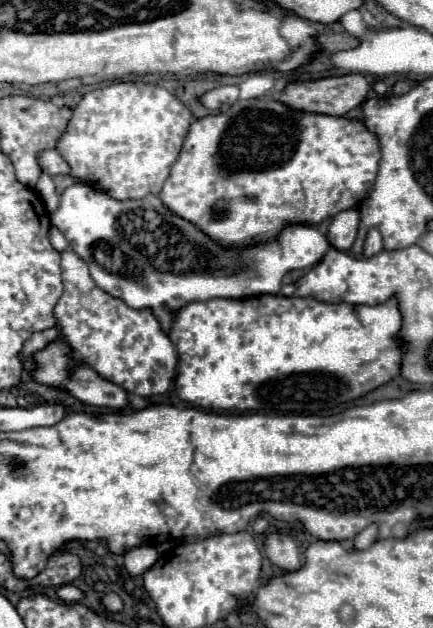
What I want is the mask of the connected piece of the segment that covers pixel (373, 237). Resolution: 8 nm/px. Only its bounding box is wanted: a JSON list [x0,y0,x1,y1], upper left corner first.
[364,228,382,258]

